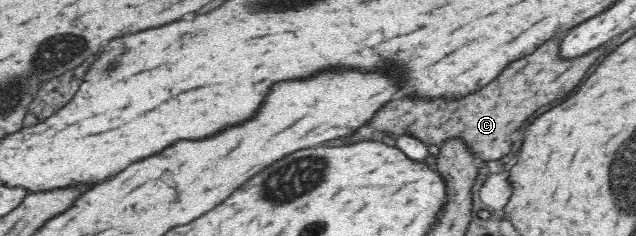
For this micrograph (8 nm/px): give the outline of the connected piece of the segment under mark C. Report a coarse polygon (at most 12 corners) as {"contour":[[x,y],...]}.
{"contour":[[559,37],[461,101],[395,99],[335,143],[411,133],[511,151],[535,111],[579,85],[605,47],[559,59]]}

